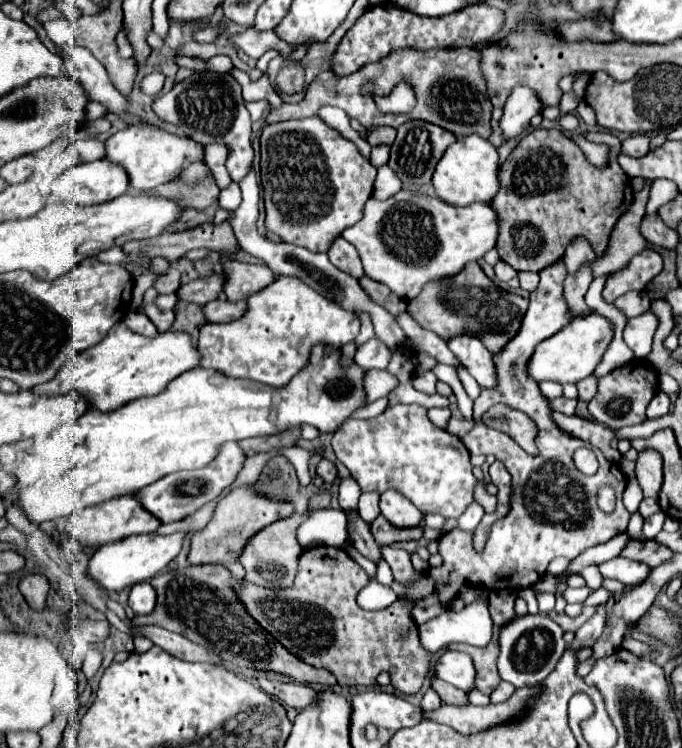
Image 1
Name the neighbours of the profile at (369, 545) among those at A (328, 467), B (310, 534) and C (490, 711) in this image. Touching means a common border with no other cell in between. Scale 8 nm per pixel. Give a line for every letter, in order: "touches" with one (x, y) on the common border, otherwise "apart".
A: apart
B: touches (347, 525)
C: apart

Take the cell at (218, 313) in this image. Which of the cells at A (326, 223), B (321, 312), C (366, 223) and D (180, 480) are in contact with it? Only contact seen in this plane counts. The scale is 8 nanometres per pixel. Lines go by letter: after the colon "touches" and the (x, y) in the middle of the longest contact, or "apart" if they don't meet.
A: apart
B: touches (232, 319)
C: apart
D: apart

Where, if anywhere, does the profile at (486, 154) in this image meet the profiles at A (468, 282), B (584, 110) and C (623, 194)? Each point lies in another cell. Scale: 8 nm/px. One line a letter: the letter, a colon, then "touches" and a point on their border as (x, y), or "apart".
A: apart
B: apart
C: touches (498, 185)

